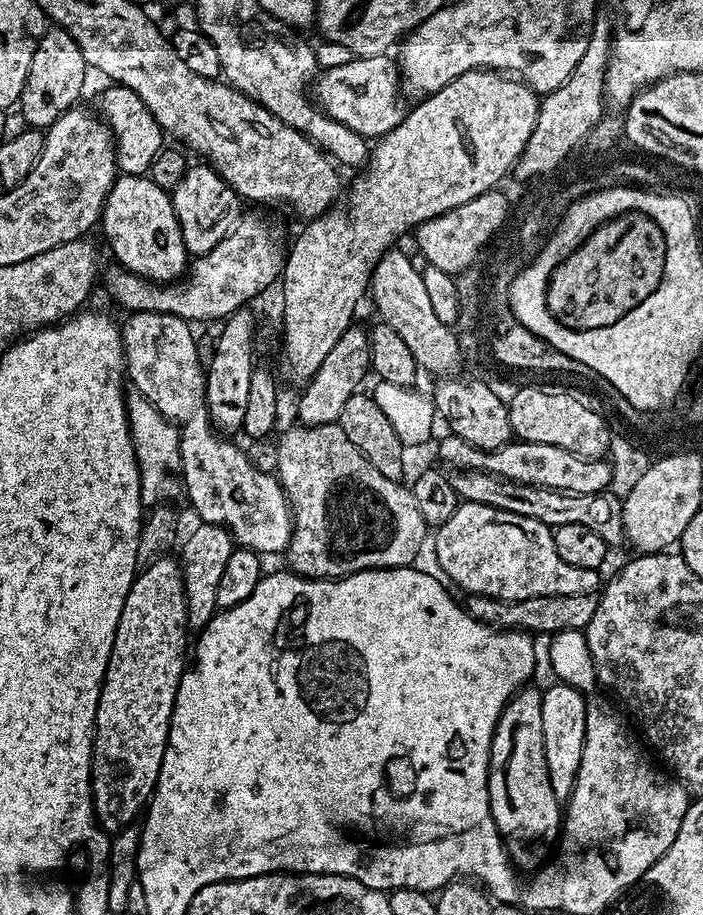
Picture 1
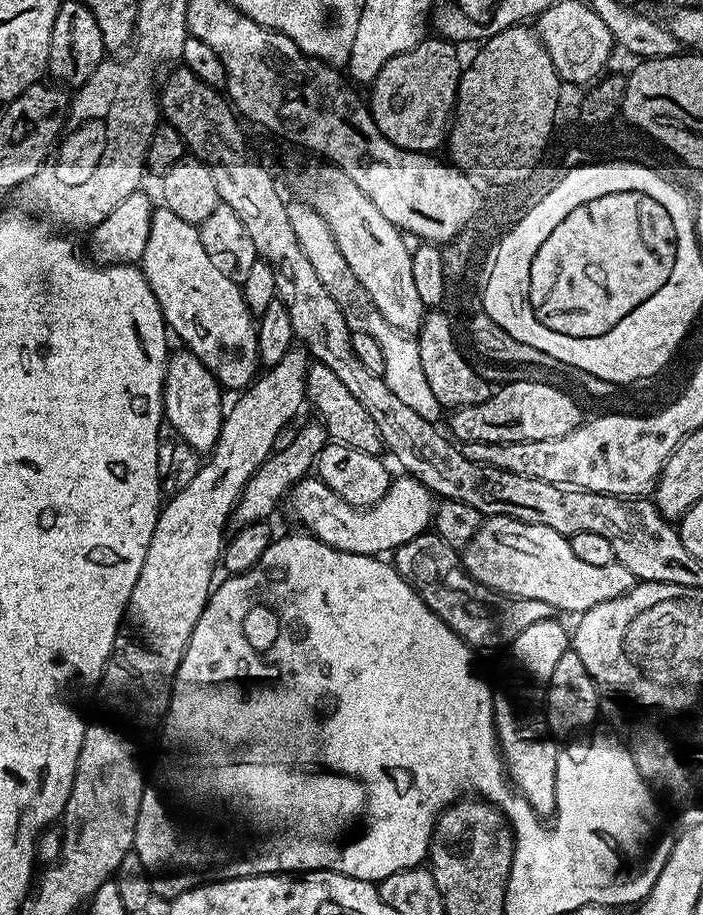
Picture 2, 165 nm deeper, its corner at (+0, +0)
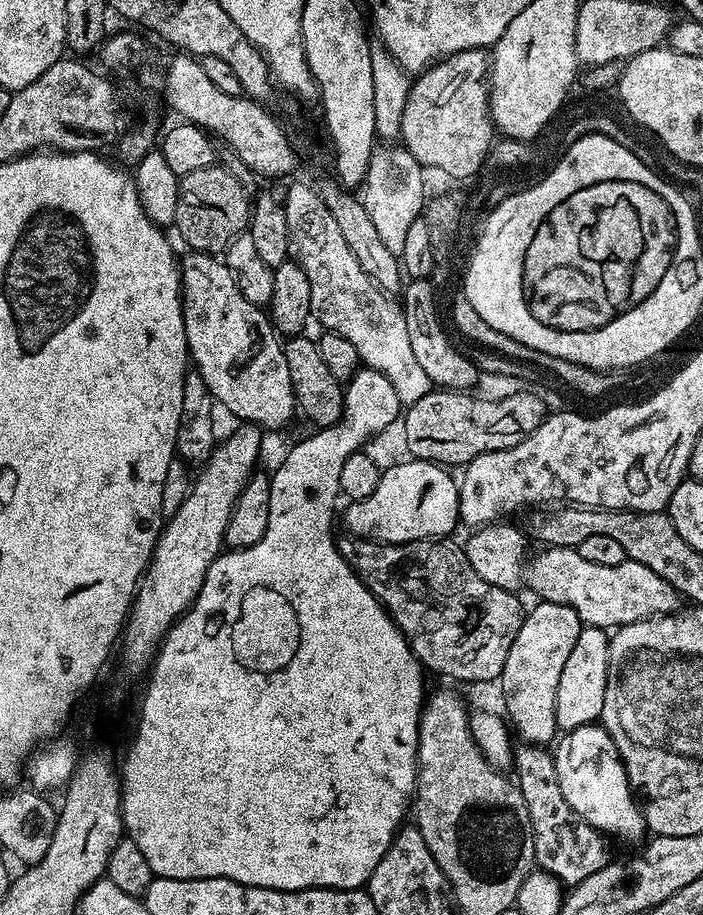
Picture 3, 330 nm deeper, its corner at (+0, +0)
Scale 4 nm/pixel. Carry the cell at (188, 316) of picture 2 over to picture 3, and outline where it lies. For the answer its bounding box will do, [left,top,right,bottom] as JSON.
[180,251,296,430]

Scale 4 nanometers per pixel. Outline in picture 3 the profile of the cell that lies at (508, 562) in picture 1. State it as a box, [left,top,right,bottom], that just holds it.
[526,547,682,630]

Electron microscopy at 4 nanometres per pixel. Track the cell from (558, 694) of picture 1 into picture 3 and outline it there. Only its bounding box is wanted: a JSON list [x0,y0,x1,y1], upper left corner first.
[554,627,610,733]

